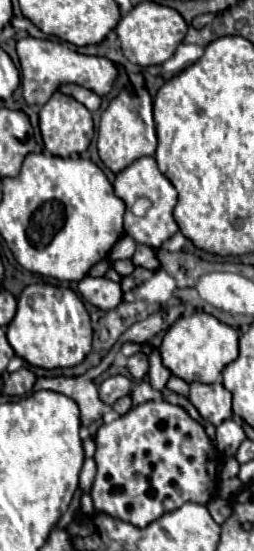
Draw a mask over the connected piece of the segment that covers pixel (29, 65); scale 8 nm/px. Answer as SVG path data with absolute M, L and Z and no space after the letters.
M23 38L17 42L17 54L21 62L23 98L29 106L43 106L61 84L79 84L83 88L93 90L99 96L105 96L111 92L113 82L119 76L117 66L111 60L101 56L85 56L67 48L65 44L51 42L51 40Z

